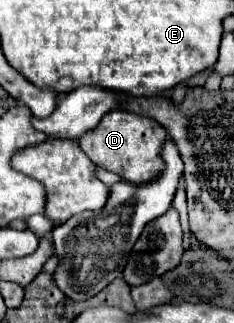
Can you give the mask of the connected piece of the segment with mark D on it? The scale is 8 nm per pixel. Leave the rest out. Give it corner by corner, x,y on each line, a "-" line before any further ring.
126,110
108,112
94,130
88,130
80,136
82,150
94,164
116,172
124,182
132,184
152,182
152,178
160,176
160,172
164,170
162,146
166,138
168,132
156,120

